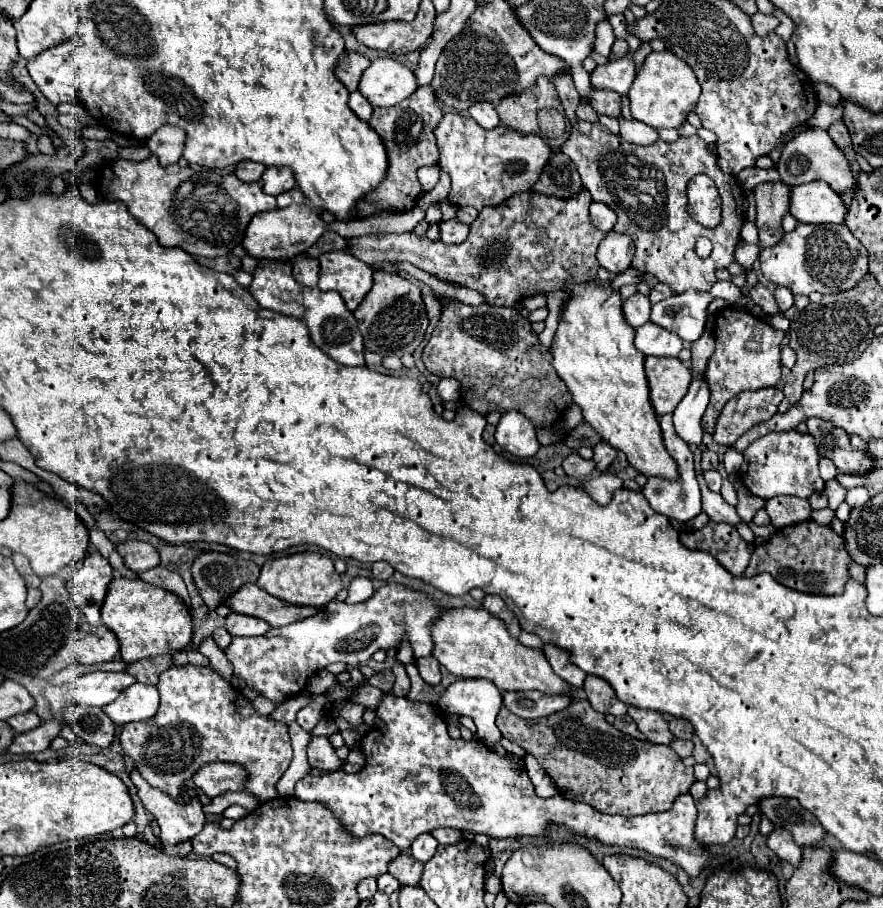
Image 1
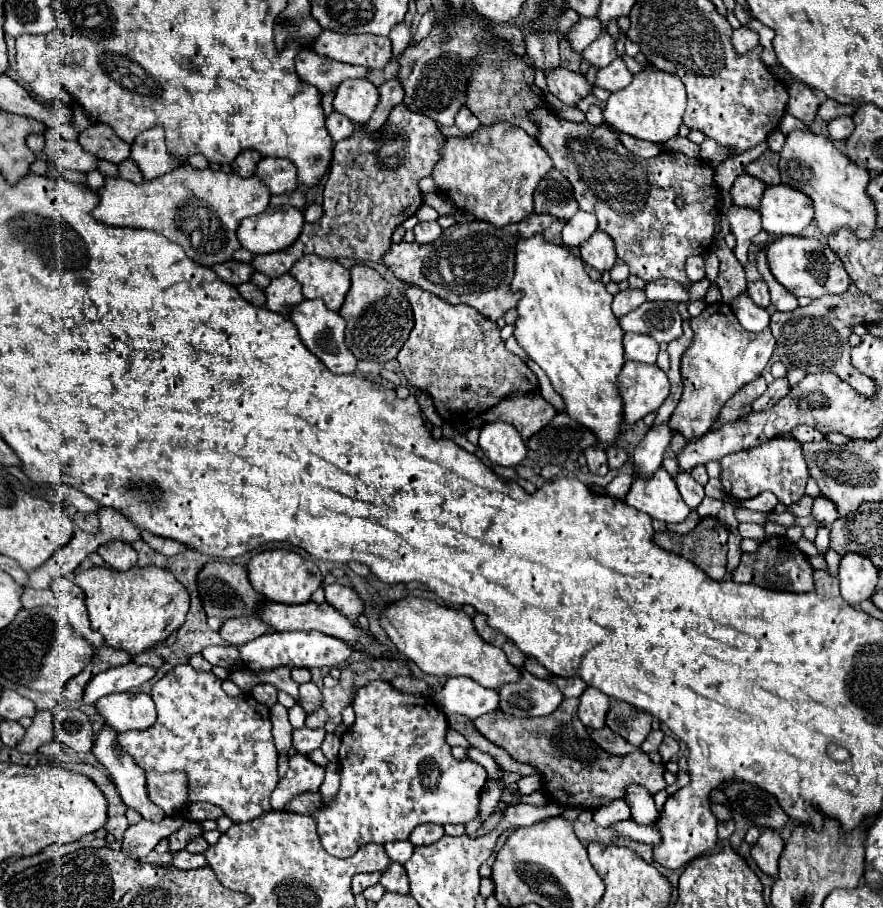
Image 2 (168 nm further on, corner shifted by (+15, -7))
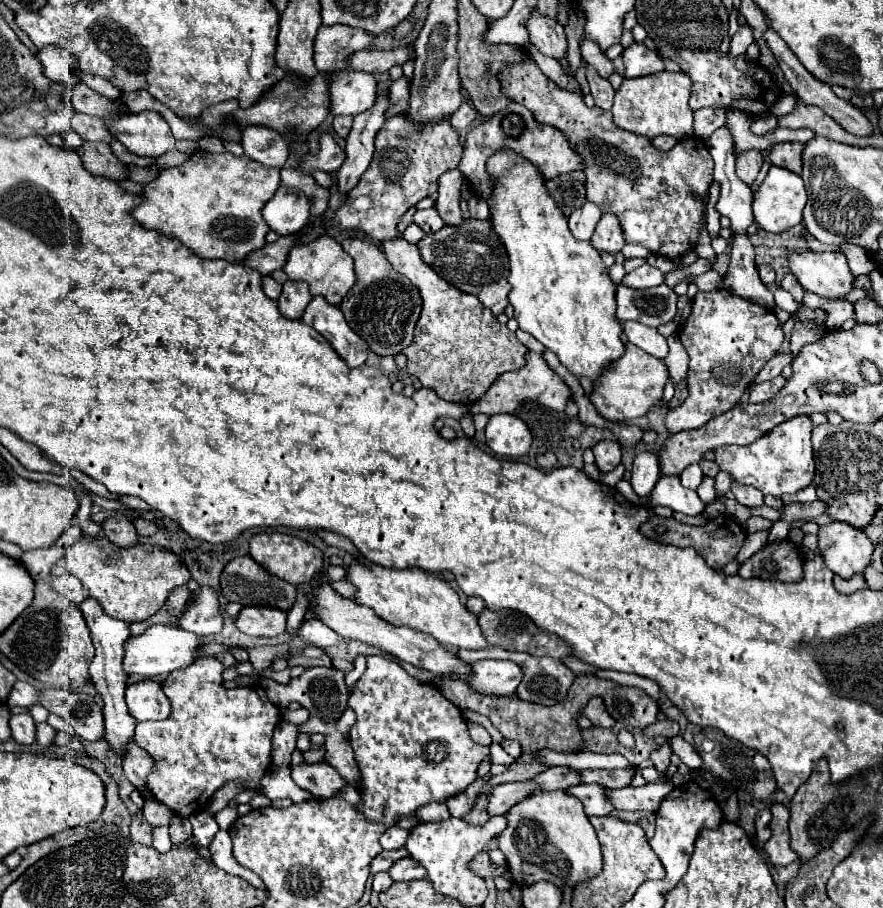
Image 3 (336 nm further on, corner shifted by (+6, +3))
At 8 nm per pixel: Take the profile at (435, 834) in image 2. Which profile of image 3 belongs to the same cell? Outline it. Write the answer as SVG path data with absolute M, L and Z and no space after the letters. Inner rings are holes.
M427 804L423 808L417 810L415 814L419 824L427 824L427 822L443 822L449 818L449 810L445 804Z

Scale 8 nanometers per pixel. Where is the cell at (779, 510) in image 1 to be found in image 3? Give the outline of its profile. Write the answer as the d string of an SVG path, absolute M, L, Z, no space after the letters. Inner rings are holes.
M733 484L731 492L735 494L735 500L741 502L743 506L749 506L749 508L763 506L763 494L757 492L757 488L745 488L741 484Z

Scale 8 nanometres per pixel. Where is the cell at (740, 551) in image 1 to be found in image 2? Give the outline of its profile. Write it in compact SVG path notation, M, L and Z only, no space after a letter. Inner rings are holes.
M702 522L690 534L674 534L674 532L658 532L654 536L654 544L660 548L684 556L700 570L706 572L712 580L724 580L726 576L726 540L728 532L716 522L714 526Z

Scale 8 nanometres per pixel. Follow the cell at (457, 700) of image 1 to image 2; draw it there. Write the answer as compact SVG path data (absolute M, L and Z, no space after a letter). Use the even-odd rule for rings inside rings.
M448 678L444 688L434 694L434 702L446 716L458 712L474 720L498 708L498 690L484 688L472 678Z

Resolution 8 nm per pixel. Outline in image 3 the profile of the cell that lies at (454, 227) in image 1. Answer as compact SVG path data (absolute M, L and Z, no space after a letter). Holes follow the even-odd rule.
M429 208L429 210L417 210L415 216L413 216L415 224L425 232L425 234L433 234L437 230L441 230L445 226L443 218L439 216L439 212L435 208Z

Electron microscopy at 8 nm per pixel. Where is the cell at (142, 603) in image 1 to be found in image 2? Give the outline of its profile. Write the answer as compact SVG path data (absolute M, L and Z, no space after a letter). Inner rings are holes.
M92 566L88 570L76 570L72 582L86 594L92 630L100 632L108 646L128 650L130 654L142 654L152 644L166 640L184 624L190 608L186 588L170 570L158 566L134 566L124 572L110 566Z

